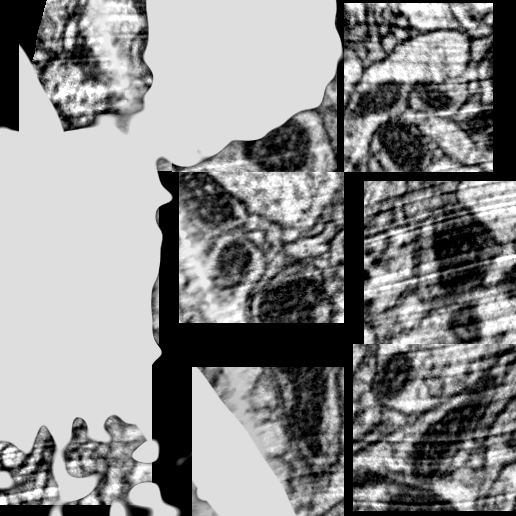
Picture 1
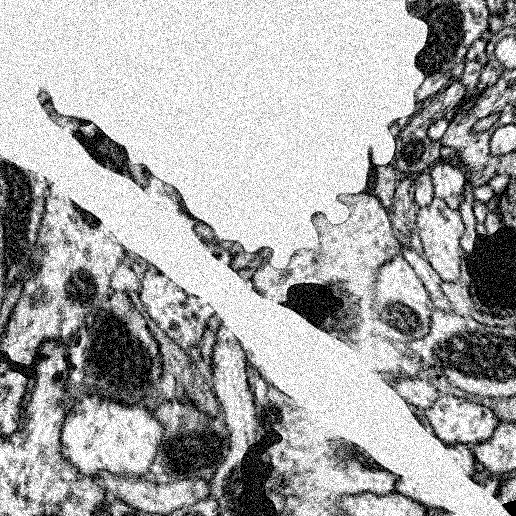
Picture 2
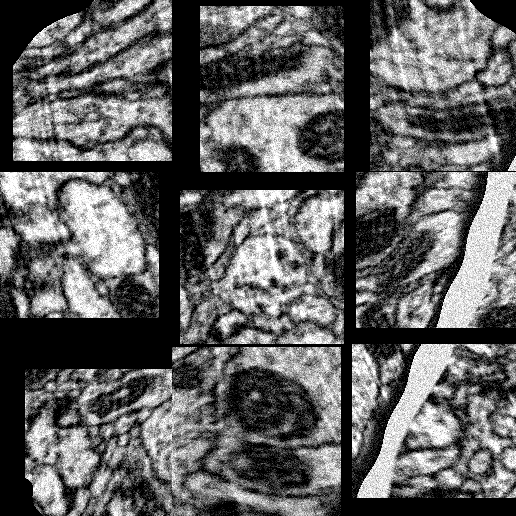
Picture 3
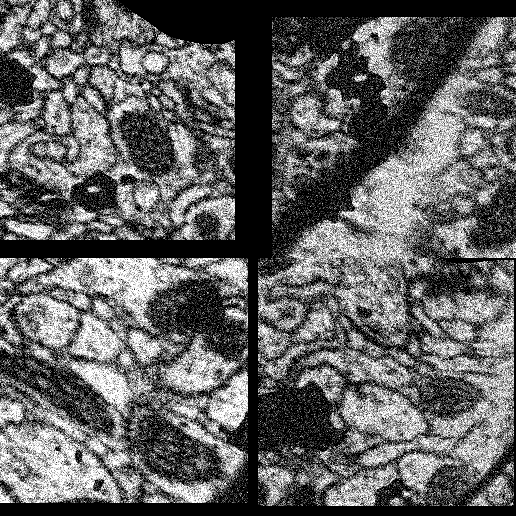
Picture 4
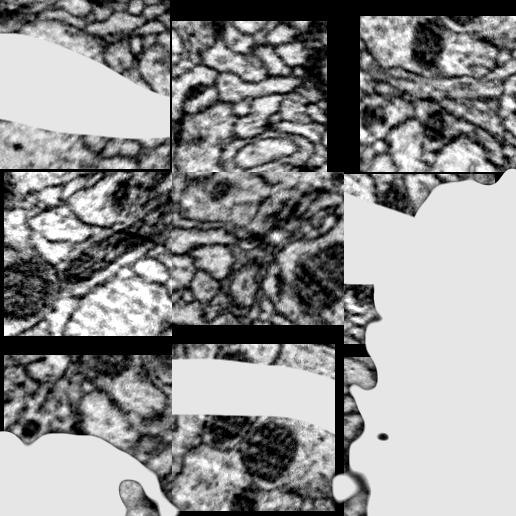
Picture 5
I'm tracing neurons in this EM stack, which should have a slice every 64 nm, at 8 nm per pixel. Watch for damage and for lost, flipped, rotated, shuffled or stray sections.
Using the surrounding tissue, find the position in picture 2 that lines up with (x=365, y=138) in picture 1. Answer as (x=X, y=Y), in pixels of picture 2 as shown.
(x=233, y=422)

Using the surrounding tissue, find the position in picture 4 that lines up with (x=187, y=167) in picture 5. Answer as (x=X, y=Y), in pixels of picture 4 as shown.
(x=108, y=161)

